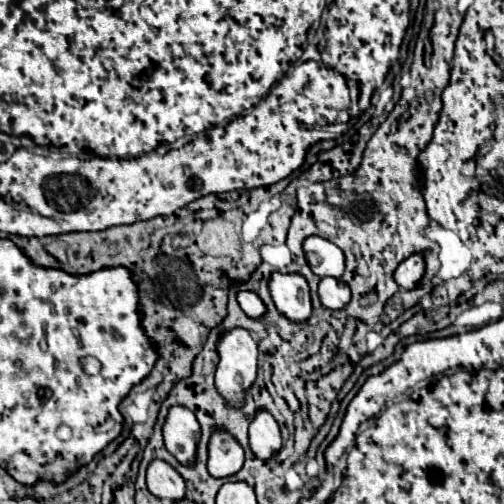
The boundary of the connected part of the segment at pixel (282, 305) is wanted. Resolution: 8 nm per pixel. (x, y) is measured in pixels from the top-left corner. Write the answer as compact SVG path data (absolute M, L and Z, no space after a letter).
M272 273L270 295L276 309L292 321L306 321L312 311L308 283L300 273Z

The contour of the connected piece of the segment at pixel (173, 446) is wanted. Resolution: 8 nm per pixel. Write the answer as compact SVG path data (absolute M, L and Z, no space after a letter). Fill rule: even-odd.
M172 405L162 427L166 449L184 465L194 461L196 443L200 439L200 425L196 415L186 407Z

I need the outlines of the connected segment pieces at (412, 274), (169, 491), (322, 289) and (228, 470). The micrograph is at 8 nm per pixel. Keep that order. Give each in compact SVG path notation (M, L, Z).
M414 253L414 255L410 255L408 259L404 259L404 261L396 267L396 271L394 271L394 281L396 281L402 289L414 289L422 275L424 275L424 259L422 259L422 255Z
M152 459L146 469L146 483L148 489L162 499L176 501L184 497L186 483L184 479L174 471L174 467L162 459Z
M320 279L318 295L326 309L342 309L350 301L350 287L342 279Z
M216 427L208 441L208 473L212 477L228 477L234 475L244 463L244 451L240 443L224 431L224 427Z

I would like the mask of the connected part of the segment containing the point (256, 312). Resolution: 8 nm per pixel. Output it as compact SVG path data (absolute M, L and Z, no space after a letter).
M242 289L242 291L238 291L236 299L238 299L242 311L244 311L250 319L260 319L260 317L266 315L266 305L262 303L262 299L260 299L256 293Z

